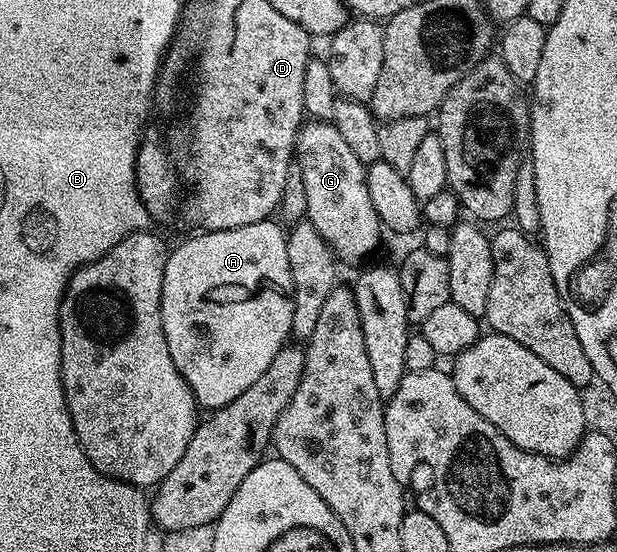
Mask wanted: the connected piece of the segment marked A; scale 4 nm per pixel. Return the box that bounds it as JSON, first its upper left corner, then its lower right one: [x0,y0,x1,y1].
[161,218,293,409]

